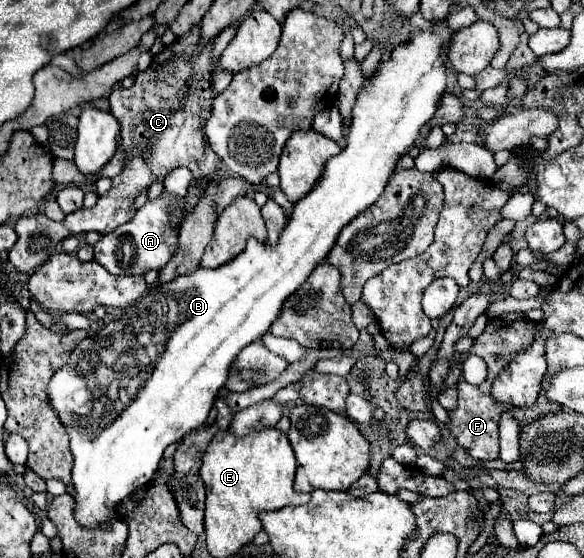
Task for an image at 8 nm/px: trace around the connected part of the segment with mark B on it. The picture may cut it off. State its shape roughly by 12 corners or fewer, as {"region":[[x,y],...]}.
{"region":[[447,18],[363,84],[275,246],[149,286],[47,400],[93,528],[207,420],[447,90]]}

